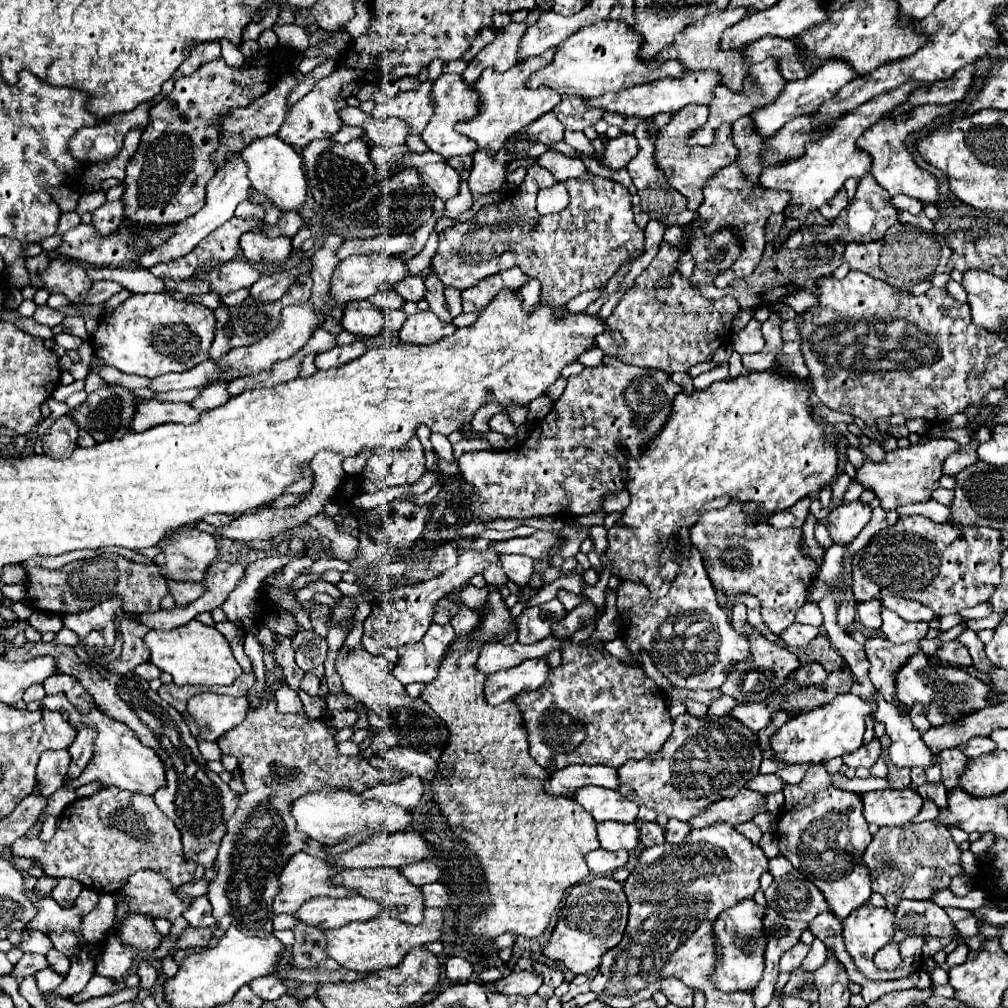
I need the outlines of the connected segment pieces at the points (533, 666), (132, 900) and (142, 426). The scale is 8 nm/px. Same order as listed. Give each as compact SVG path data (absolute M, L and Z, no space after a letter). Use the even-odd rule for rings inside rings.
M531 659L519 663L519 667L511 667L505 671L497 671L487 675L485 683L485 699L491 705L499 705L519 695L521 691L539 689L549 677L549 665L543 659Z
M139 871L135 875L131 875L131 879L127 879L127 883L115 893L115 899L127 899L127 911L135 911L135 913L143 913L143 915L151 915L151 917L165 917L173 923L169 935L163 937L161 945L153 951L151 959L153 961L161 961L163 957L167 957L167 953L175 947L177 939L181 937L181 933L187 929L185 919L183 919L183 911L187 911L191 901L181 901L179 893L175 891L175 887L159 873L159 871Z
M143 401L135 409L135 419L131 421L131 431L147 431L155 425L163 423L185 423L191 425L199 419L199 411L195 411L189 403L163 403L163 401Z

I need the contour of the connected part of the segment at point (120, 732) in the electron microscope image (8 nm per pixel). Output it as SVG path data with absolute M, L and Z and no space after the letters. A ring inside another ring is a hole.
M59 693L59 695L45 695L43 699L43 707L51 709L51 711L59 711L65 709L69 713L69 723L73 727L81 727L81 725L93 725L97 727L97 739L95 739L95 751L93 751L93 759L89 761L89 765L85 767L85 771L81 773L81 777L70 781L65 788L69 790L77 789L87 783L101 783L103 787L117 787L121 791L131 791L131 793L141 793L141 795L155 795L157 789L165 787L165 767L163 761L159 759L159 755L155 751L151 751L151 747L143 745L135 733L125 727L123 723L111 719L109 715L101 713L97 707L93 707L87 715L81 715L75 711L73 705L69 705L69 699Z

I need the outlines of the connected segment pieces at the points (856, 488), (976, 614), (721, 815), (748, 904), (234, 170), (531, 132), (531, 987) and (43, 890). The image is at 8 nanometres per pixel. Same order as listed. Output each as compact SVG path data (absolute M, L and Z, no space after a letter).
M851 481L851 485L847 487L845 495L843 495L843 501L841 503L853 503L859 499L859 495L863 493L863 487L857 483L857 481Z
M983 603L983 605L973 607L973 609L963 609L963 611L959 611L959 615L961 615L963 619L983 619L983 617L987 617L989 613L991 613L991 605L989 605L989 603Z
M743 789L731 799L719 799L715 803L711 803L707 809L699 811L695 815L695 819L691 819L689 823L695 829L707 827L707 825L711 825L715 821L727 821L731 825L745 823L745 821L753 819L757 813L765 811L763 803L765 803L763 795L755 795L755 791Z
M745 899L735 907L723 911L719 919L715 919L713 933L715 933L715 947L717 947L717 967L713 982L723 993L735 991L753 991L761 977L763 977L763 951L767 939L763 939L763 915L767 907L757 905L753 899Z
M241 155L231 157L231 163L227 163L223 169L219 169L219 171L213 175L211 183L207 183L207 199L205 199L205 205L199 209L199 213L195 213L195 215L191 215L189 219L185 219L183 223L179 223L179 225L175 227L171 239L167 239L167 241L161 243L159 247L153 247L151 251L139 255L137 267L141 267L141 269L151 269L151 267L157 265L157 263L169 263L169 261L175 261L175 259L187 255L189 251L193 251L195 245L197 245L201 239L205 239L211 231L215 231L217 227L221 227L223 223L227 223L227 221L233 217L235 207L249 197L249 187L251 187L251 183L249 183L249 179L247 179L247 165L245 165L245 161L241 159Z
M551 111L549 115L539 117L535 123L527 125L523 131L519 131L527 141L531 143L545 143L545 145L553 145L557 141L563 139L563 131L565 127L559 123L559 119L555 117L555 113Z
M513 971L511 975L493 983L499 993L517 993L517 995L535 995L541 987L541 977L529 971Z
M39 877L39 879L37 879L37 885L35 885L35 891L37 891L39 895L51 897L51 891L53 891L55 885L57 885L57 879L53 879L53 877Z

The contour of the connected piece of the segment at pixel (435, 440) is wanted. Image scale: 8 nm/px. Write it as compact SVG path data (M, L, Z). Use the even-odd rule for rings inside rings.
M431 433L430 436L431 445L435 447L435 451L443 457L443 459L451 459L451 443L447 441L447 437L443 437L443 435L439 433Z

